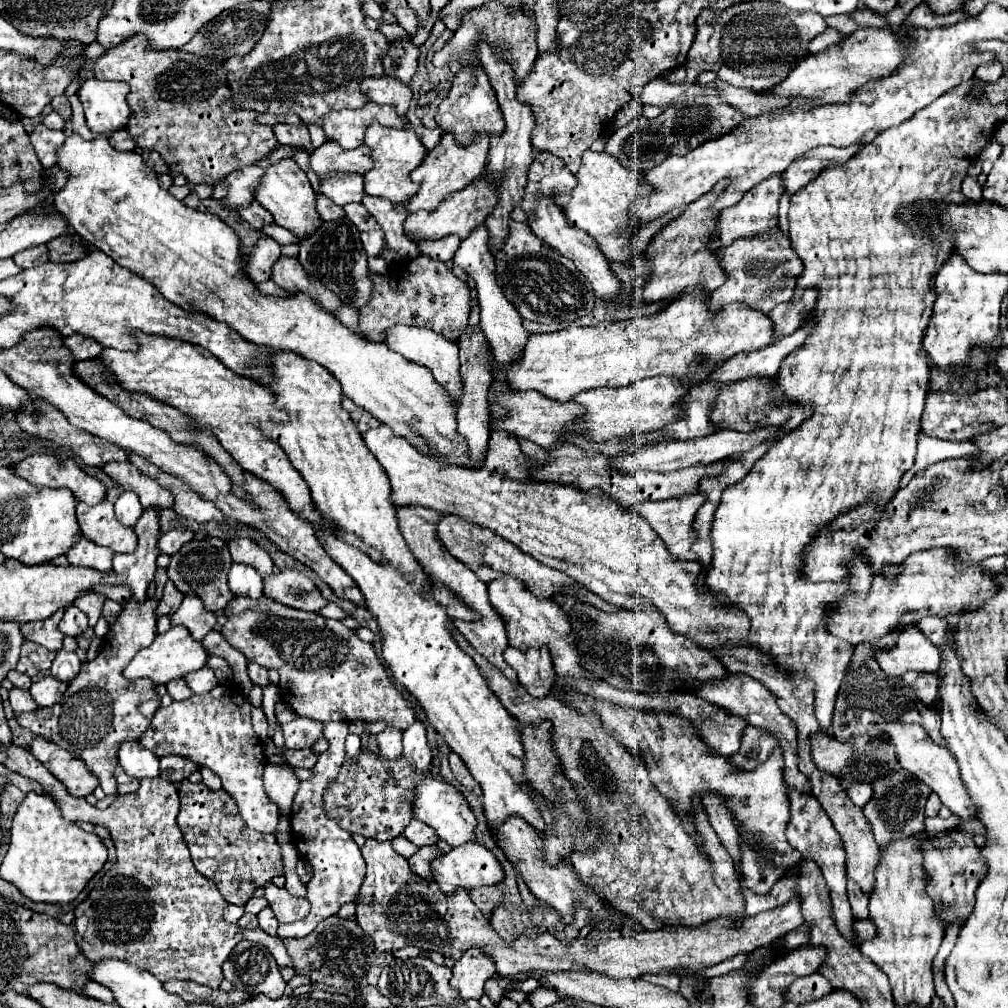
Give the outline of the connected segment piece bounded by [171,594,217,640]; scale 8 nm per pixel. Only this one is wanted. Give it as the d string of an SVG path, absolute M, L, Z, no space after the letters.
M189 594L189 596L183 598L179 610L171 616L171 624L173 626L181 624L191 632L191 636L195 640L203 640L203 636L215 628L217 616L213 612L205 610L199 596Z

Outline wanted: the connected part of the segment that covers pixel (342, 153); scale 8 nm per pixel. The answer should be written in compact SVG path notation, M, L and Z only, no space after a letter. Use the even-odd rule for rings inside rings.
M325 142L321 148L313 150L311 154L311 170L315 170L321 180L335 170L365 174L371 168L373 168L373 158L369 146L343 150L337 142Z

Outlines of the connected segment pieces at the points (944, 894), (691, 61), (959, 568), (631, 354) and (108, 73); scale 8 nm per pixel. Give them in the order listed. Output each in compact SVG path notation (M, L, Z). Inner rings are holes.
M959 830L927 838L923 842L923 868L929 874L927 896L935 904L935 916L941 918L943 926L963 926L975 904L975 890L985 866L981 866L981 850L975 846L971 834Z
M761 2L737 4L723 14L705 10L697 18L697 38L687 54L685 70L687 78L681 84L670 83L657 77L649 82L643 90L641 100L659 108L667 108L677 96L681 96L689 86L697 84L701 70L713 70L721 80L731 82L733 86L743 86L749 90L767 90L781 82L791 68L799 62L801 54L807 52L807 44L825 32L825 18L817 12L785 12L775 10Z
M935 548L927 552L911 554L901 564L901 574L895 582L889 582L885 576L875 576L871 592L865 600L851 594L845 602L839 604L837 612L829 612L827 626L829 632L847 642L861 644L865 640L875 640L889 634L897 626L917 624L925 616L951 616L963 614L967 610L981 608L997 590L997 574L1007 574L1007 570L989 570L979 562L961 562L955 558L951 548Z
M697 286L697 290L691 290L689 294L681 294L673 304L669 304L669 308L665 308L655 316L635 316L633 320L613 322L613 324L601 322L599 326L571 326L553 334L531 334L521 360L505 368L507 384L513 390L537 390L547 398L553 398L559 402L569 402L579 392L585 392L585 390L593 390L599 386L621 388L641 378L649 378L657 374L673 376L691 386L693 378L689 376L687 366L695 356L703 354L707 358L705 368L701 368L699 374L695 374L695 378L705 378L711 372L711 366L725 362L733 354L761 350L769 346L769 342L773 342L773 322L769 322L765 314L739 302L729 304L717 312L709 312L709 298L711 298L709 292Z
M137 34L135 38L123 42L121 46L111 48L105 56L97 58L93 70L95 78L99 80L121 80L131 86L129 92L131 116L125 130L131 134L131 138L137 142L139 148L159 152L173 176L183 174L193 184L213 186L215 182L223 180L229 172L251 166L253 162L259 162L261 158L269 156L277 146L277 138L271 126L259 124L257 112L243 110L235 104L223 62L187 54L183 50L173 48L155 50L149 48L145 34Z

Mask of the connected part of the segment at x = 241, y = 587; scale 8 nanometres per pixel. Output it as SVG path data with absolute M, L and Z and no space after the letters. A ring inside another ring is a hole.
M233 564L229 570L229 588L235 596L259 598L263 594L263 578L251 566Z

